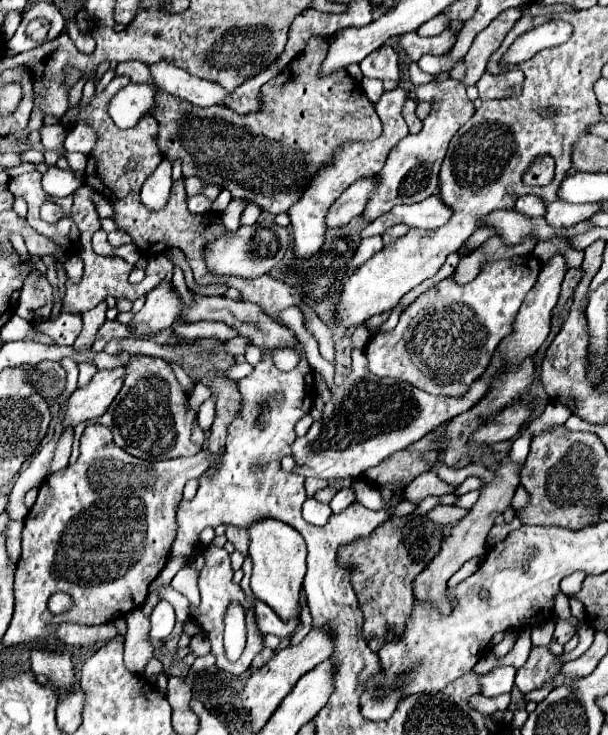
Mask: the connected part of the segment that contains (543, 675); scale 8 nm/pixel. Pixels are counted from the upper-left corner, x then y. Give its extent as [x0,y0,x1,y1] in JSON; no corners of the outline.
[516,646,562,696]

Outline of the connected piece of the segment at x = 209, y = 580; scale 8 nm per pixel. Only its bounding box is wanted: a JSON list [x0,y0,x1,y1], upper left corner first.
[194,548,264,674]

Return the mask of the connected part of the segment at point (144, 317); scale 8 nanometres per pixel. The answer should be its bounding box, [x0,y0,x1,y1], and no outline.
[132,280,182,334]

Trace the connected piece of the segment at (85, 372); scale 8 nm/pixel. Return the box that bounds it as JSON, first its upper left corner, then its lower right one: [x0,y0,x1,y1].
[78,362,98,388]

